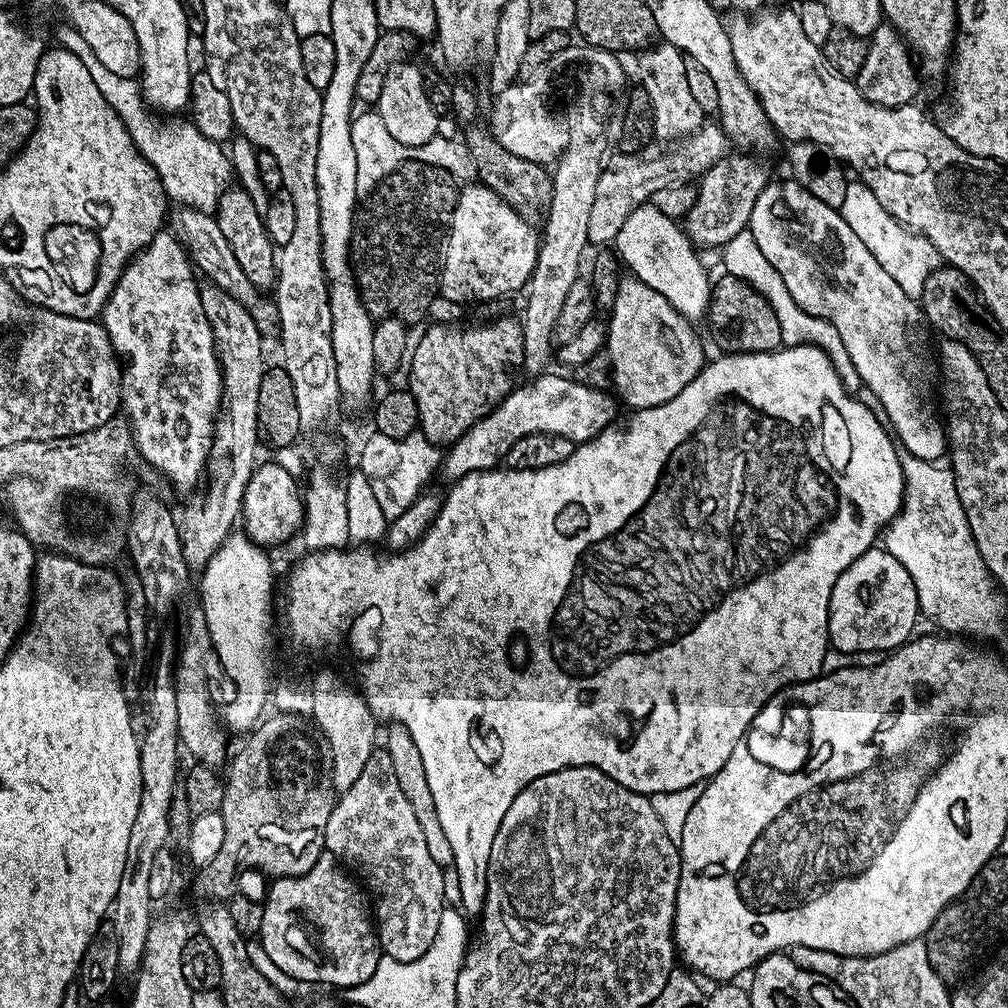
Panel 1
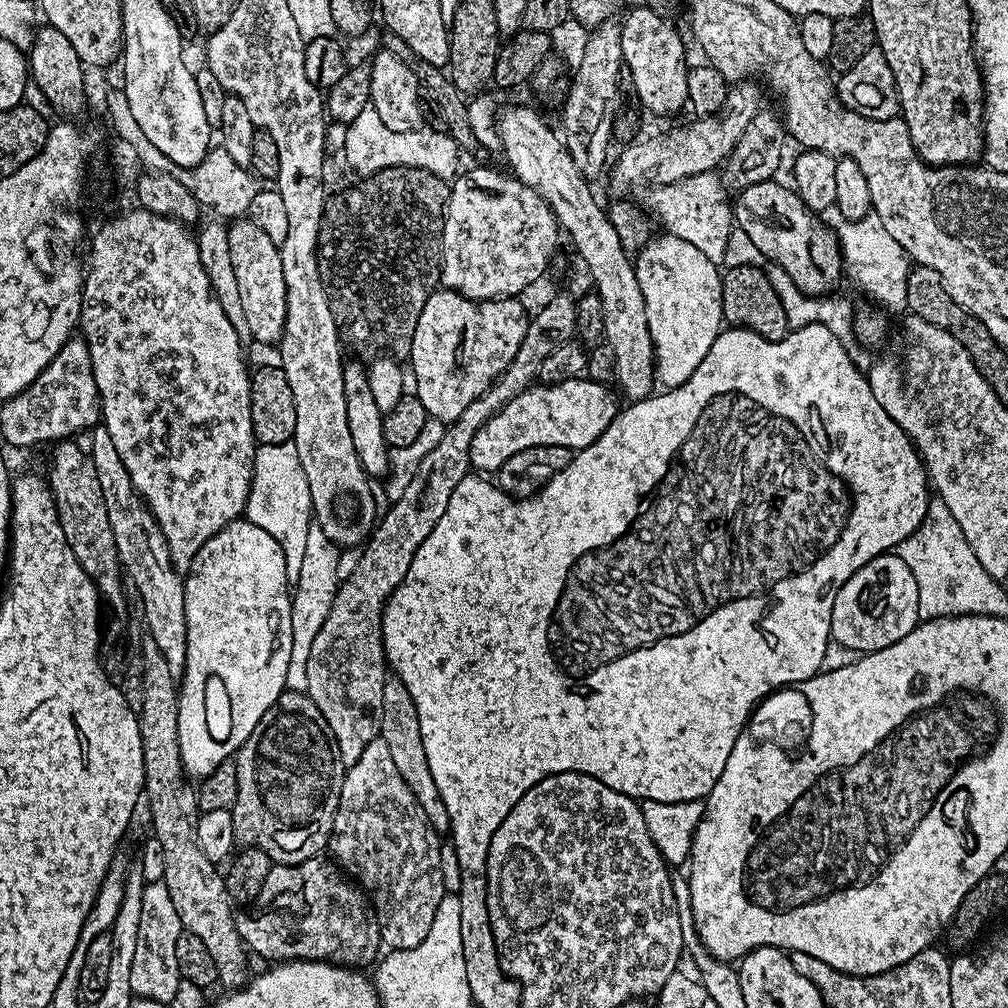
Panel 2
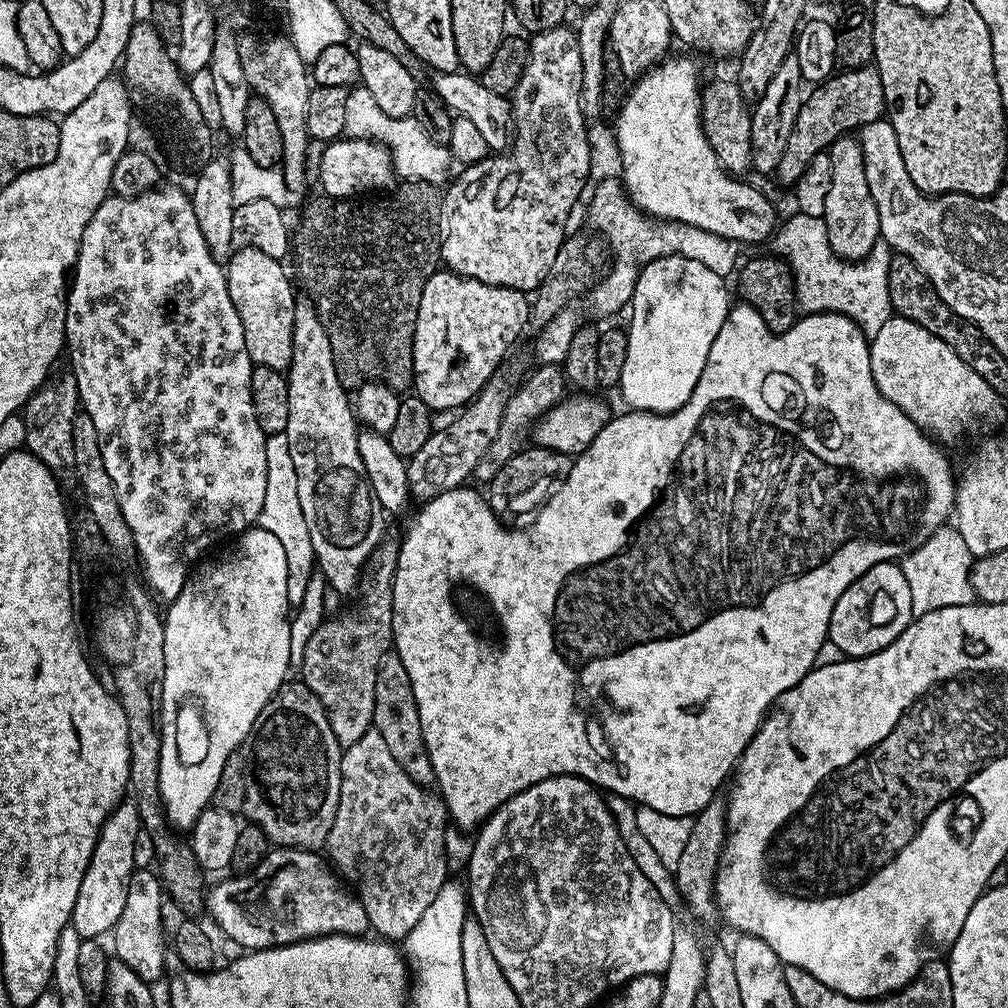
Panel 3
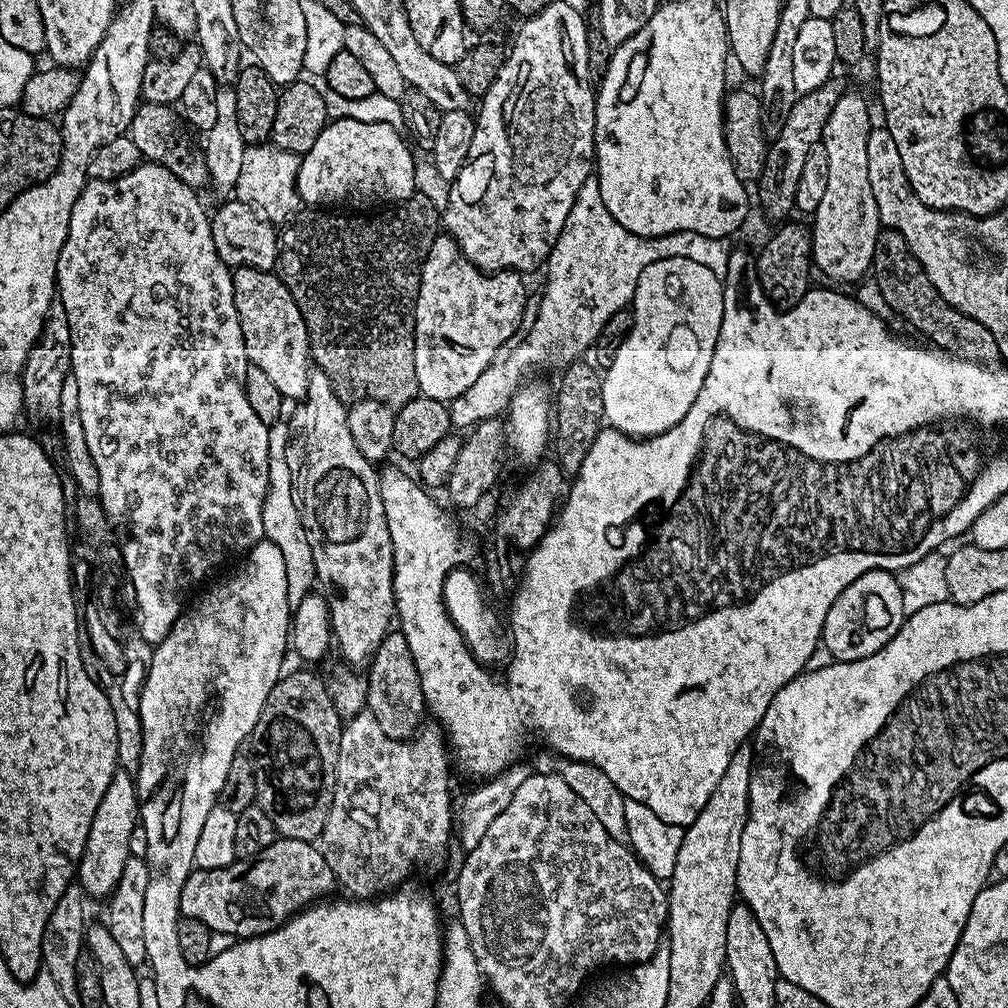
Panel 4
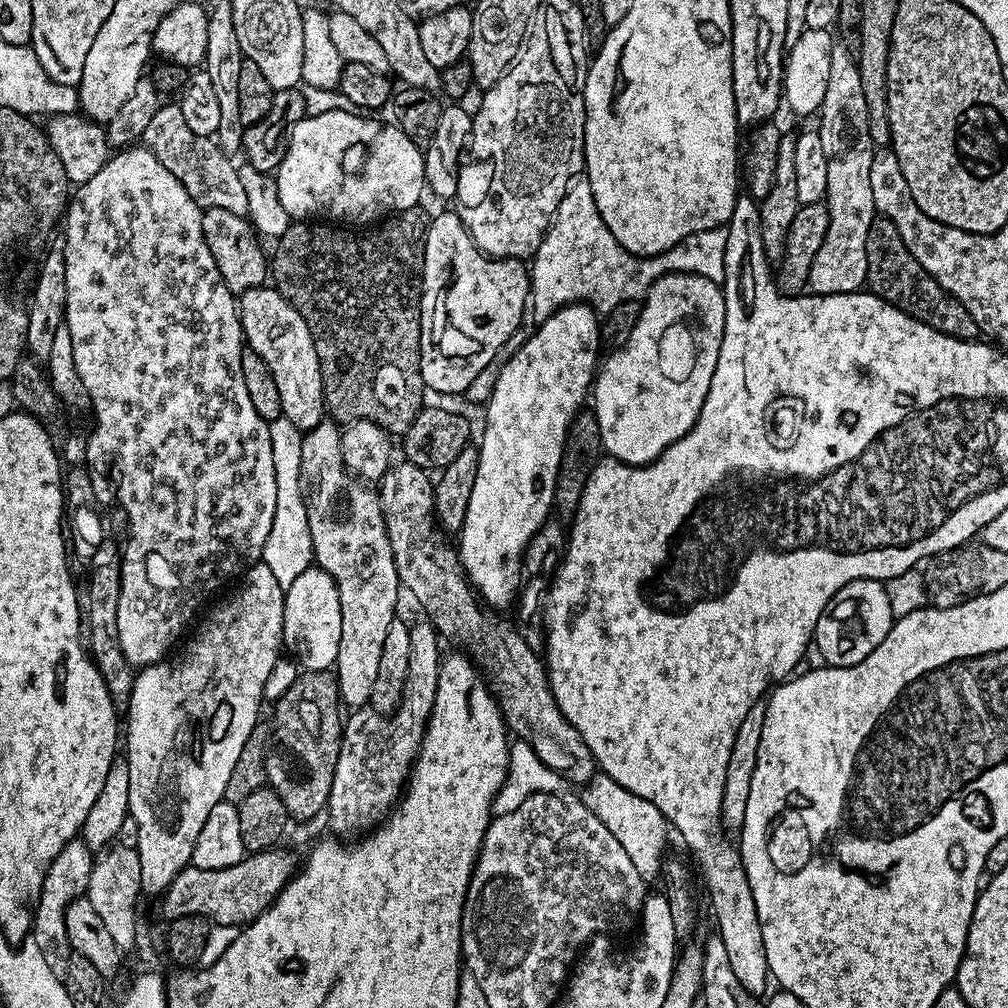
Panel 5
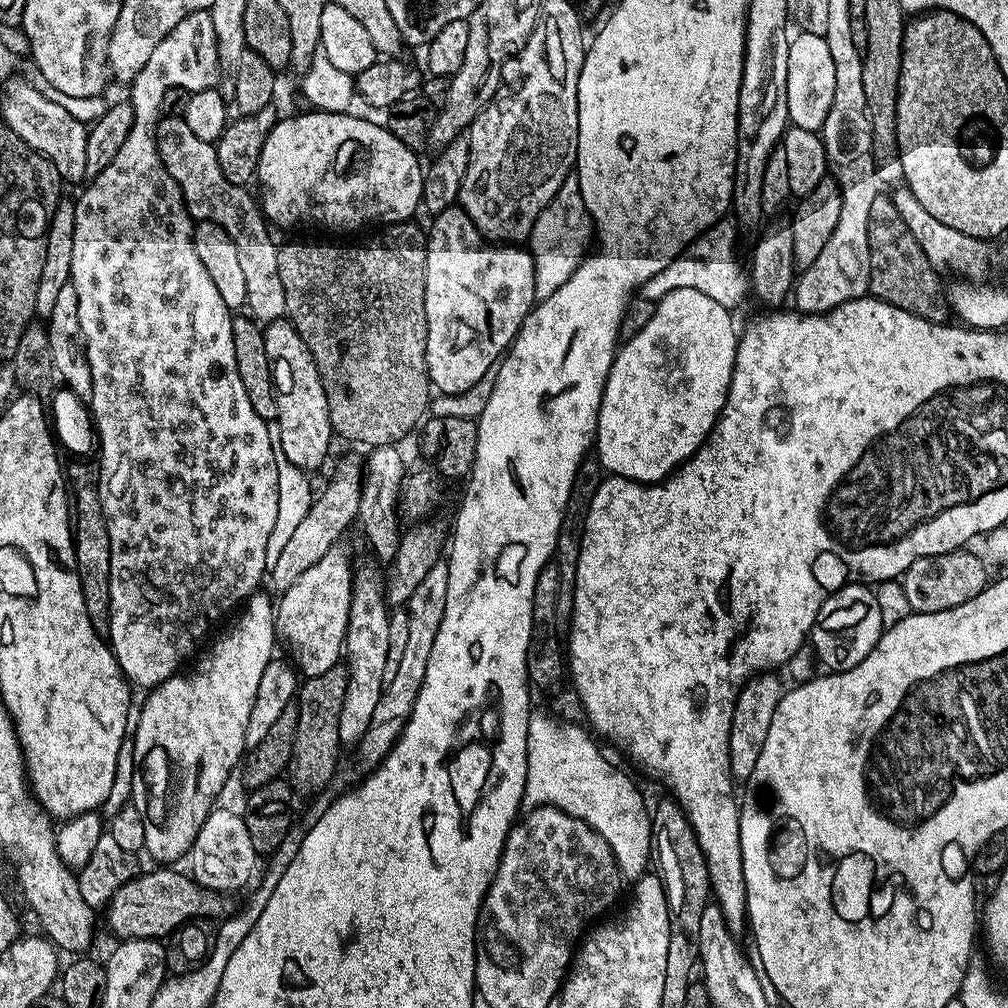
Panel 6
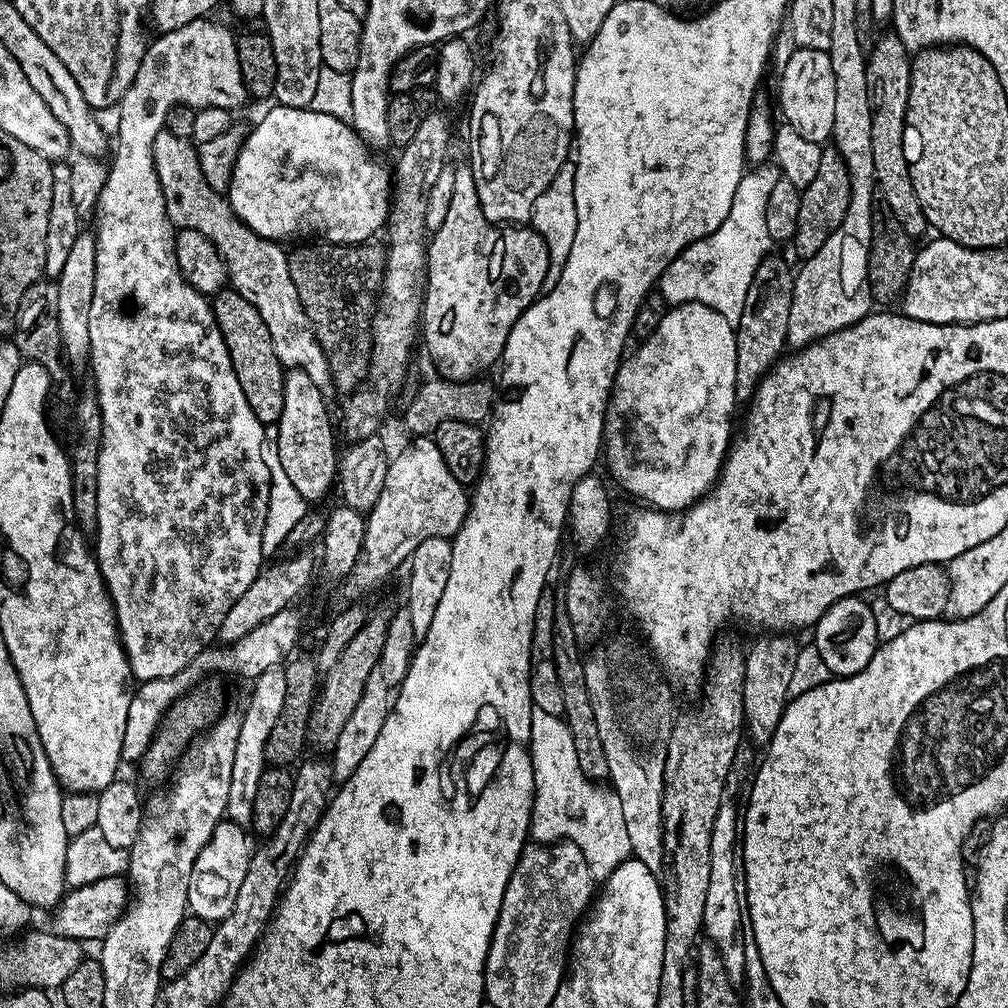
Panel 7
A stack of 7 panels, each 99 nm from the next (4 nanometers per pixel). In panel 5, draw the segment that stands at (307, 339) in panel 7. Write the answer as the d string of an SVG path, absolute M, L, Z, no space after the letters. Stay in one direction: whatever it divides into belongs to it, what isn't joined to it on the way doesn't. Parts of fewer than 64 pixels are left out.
M161 103L160 109L150 118L142 137L143 147L148 148L182 182L186 194L200 209L217 208L230 210L236 216L244 216L248 211L246 191L242 188L237 165L231 164L223 148L213 137L199 136L190 130L182 114L179 103Z

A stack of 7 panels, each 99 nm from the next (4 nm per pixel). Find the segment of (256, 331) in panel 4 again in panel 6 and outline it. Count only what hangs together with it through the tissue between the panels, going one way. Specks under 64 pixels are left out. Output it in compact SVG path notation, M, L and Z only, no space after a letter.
M287 319L271 321L264 328L264 341L278 402L278 414L274 421L275 427L280 427L278 451L286 454L288 461L303 472L315 473L315 468L323 466L328 447L334 441L330 410L326 406L326 390L322 386L318 366L306 342L302 342L298 330Z

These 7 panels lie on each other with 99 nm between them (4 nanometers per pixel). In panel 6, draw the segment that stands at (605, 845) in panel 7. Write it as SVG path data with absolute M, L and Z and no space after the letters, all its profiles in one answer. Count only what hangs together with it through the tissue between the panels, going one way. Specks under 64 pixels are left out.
M533 711L526 730L526 782L540 790L546 784L558 788L557 809L586 821L611 846L621 877L635 882L649 871L648 855L654 852L650 812L644 809L644 800L631 778L619 772L585 732L576 724L563 724L544 712Z

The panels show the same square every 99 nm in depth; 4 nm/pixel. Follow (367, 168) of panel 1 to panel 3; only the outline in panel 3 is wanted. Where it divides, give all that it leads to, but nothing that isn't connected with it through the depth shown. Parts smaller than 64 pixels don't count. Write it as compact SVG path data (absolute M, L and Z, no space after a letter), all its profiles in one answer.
M350 94L346 102L344 136L357 140L375 140L384 145L392 154L392 167L401 181L421 180L436 185L436 160L432 160L432 145L437 137L431 135L416 121L415 115L392 118L378 106L375 98L366 94Z

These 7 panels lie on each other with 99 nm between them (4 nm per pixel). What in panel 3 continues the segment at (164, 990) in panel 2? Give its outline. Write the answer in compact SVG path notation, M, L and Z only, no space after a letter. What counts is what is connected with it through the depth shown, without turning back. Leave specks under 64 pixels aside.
M137 870L130 878L130 890L126 890L126 906L122 909L122 918L118 918L116 927L110 933L110 941L116 947L115 959L126 962L138 978L149 982L155 982L164 972L164 944L166 948L166 932L164 936L164 900L166 893L159 875L152 870Z

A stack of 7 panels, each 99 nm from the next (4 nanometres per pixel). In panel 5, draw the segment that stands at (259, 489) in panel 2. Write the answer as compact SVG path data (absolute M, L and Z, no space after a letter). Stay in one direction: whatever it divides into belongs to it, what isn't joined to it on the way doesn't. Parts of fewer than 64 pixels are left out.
M283 418L269 423L270 446L274 446L274 474L278 482L278 502L274 510L274 526L270 526L270 538L266 538L262 562L270 566L278 586L288 589L303 571L313 567L312 539L306 514L306 485L300 478L302 458L302 434Z

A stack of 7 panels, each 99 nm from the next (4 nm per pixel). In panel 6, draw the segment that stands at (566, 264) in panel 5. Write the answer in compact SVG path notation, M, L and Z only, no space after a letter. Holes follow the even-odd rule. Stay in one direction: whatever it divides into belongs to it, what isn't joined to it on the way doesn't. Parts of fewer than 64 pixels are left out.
M570 178L558 190L551 202L538 214L532 227L530 251L534 258L534 290L537 301L550 298L574 274L579 266L582 253L576 249L576 240L584 240L593 231L594 225L588 218L588 211L580 197L580 187L574 178ZM731 219L720 220L714 227L699 236L693 244L688 245L684 252L666 266L654 278L644 283L642 294L647 300L661 300L670 290L702 290L708 292L720 306L730 310L736 307L750 292L750 280L746 268L740 265L740 256L736 253L736 232L738 228Z

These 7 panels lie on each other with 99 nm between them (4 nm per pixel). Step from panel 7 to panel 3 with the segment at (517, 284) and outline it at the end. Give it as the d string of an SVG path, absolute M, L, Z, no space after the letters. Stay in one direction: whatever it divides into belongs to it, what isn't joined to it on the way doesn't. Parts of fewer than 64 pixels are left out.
M437 270L426 282L426 286L422 290L422 302L418 306L418 318L416 319L416 329L414 330L414 338L412 345L414 346L414 392L420 397L422 402L426 402L426 406L433 410L442 408L452 408L460 410L464 408L469 401L475 399L483 386L492 376L495 376L500 368L499 364L503 362L504 355L512 348L512 343L520 336L520 331L528 328L528 313L530 300L527 295L513 288L506 286L490 286L486 282L478 282L469 276L459 276L457 272L451 270Z

